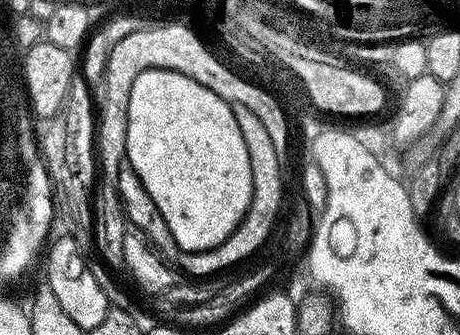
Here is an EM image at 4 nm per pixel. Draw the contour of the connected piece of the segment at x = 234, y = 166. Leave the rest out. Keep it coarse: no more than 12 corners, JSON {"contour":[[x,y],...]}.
{"contour":[[170,69],[129,94],[125,160],[182,251],[254,197],[235,110]]}

